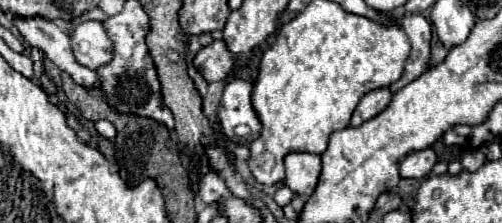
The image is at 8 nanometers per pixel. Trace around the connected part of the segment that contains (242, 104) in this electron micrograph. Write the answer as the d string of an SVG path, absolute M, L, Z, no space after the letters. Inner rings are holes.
M231 79L225 85L225 91L223 91L223 97L219 103L219 121L221 121L223 133L227 135L229 141L247 143L259 135L261 125L253 111L253 105L251 105L251 89L253 89L253 85L245 79ZM237 125L247 125L251 129L251 133L247 137L237 137L235 135Z

